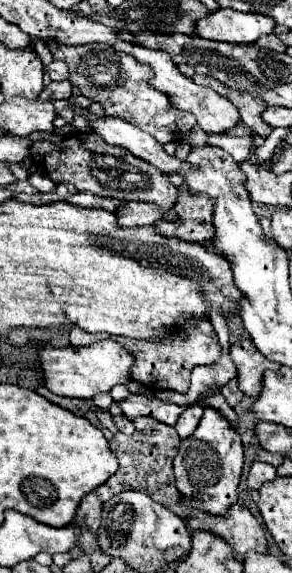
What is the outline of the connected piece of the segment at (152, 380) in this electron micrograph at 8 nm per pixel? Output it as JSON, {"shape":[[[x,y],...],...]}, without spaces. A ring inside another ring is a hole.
{"shape":[[[193,320],[185,328],[181,328],[181,332],[177,332],[175,336],[171,336],[163,342],[147,342],[147,340],[135,340],[135,338],[113,336],[106,333],[89,334],[89,332],[83,332],[77,326],[71,326],[71,330],[69,330],[71,346],[87,346],[87,344],[99,342],[103,338],[114,340],[131,350],[131,354],[135,356],[135,364],[131,368],[131,378],[135,382],[155,390],[155,392],[165,390],[165,388],[167,390],[177,390],[177,392],[187,392],[189,384],[191,384],[189,382],[191,370],[195,366],[211,364],[221,356],[221,346],[217,342],[217,334],[215,334],[209,320]]]}

